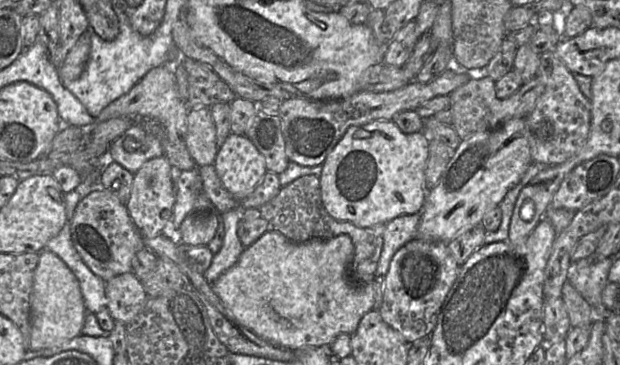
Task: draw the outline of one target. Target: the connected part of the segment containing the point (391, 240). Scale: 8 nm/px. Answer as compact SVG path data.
M405 214L386 224L376 275L386 275L393 255L407 242L416 238L420 221L420 214Z

